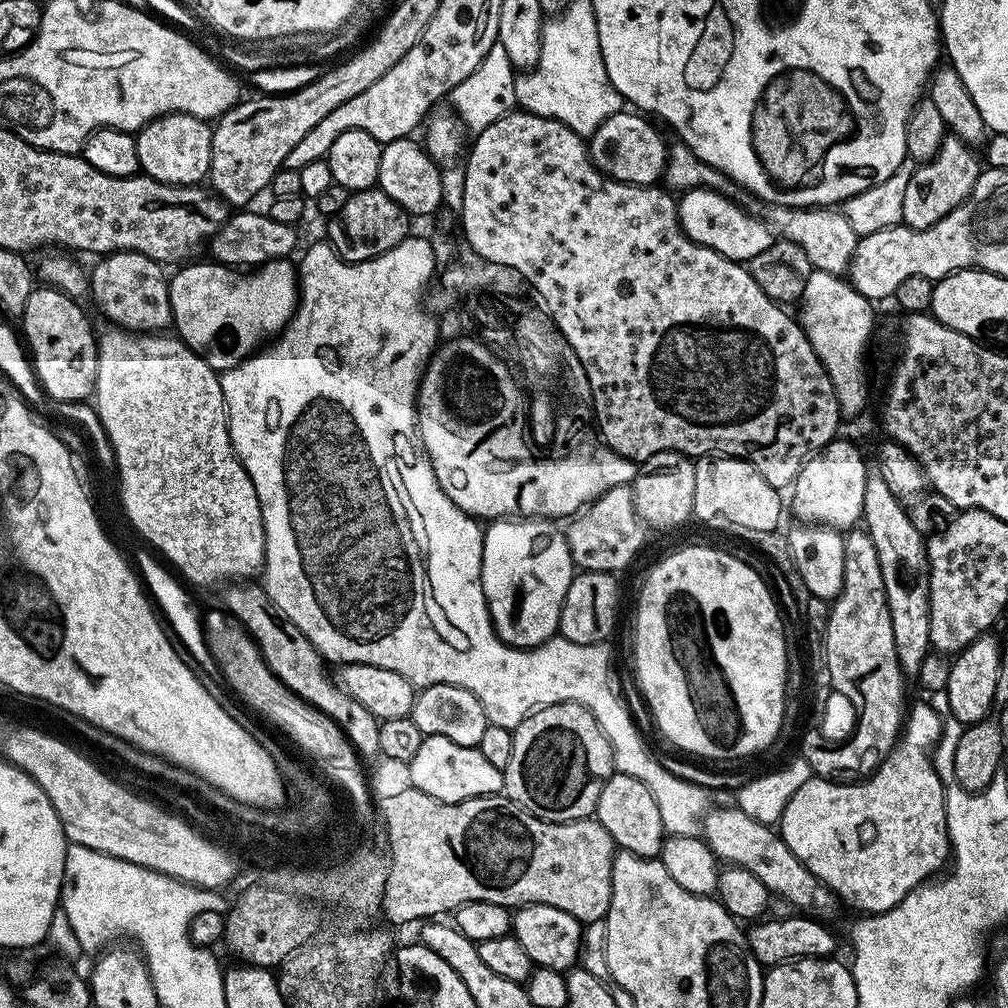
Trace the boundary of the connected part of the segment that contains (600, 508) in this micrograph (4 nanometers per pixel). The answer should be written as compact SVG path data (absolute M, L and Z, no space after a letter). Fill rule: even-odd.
M629 485L614 486L610 490L603 492L597 500L587 505L575 518L567 521L568 528L563 529L564 537L570 550L570 558L577 569L586 572L610 572L620 574L623 568L628 568L632 564L632 559L640 552L640 547L644 544L645 525L642 523L640 515L636 513L634 506L634 494Z

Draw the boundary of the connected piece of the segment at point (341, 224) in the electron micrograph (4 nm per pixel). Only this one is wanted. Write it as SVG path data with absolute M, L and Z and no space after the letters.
M373 186L349 195L346 206L342 206L342 210L338 210L338 214L334 214L327 221L326 240L342 259L357 264L378 258L386 254L386 250L394 250L398 242L409 236L408 223L408 211L398 206L398 202L394 202L394 198L387 196L379 186Z

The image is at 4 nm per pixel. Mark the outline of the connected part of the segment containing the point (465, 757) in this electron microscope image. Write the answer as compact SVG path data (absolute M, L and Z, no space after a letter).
M425 736L422 746L418 746L418 754L414 754L412 763L407 765L406 772L411 787L430 794L430 798L438 798L442 802L462 802L475 796L490 796L503 793L504 774L498 766L490 766L486 758L482 758L479 747L467 748L450 742L450 738L441 736Z

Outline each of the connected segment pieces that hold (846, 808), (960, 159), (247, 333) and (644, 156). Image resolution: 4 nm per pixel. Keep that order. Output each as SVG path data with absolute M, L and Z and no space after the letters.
M931 703L916 704L913 708L911 705L892 752L875 772L856 782L860 784L813 778L798 786L794 798L786 802L786 810L781 814L778 825L779 836L801 860L802 866L816 875L844 904L853 904L857 913L877 914L890 910L918 885L931 881L949 863L944 787L938 778L932 753L940 741L941 731L942 718L932 709Z
M949 134L934 159L917 166L906 182L906 194L902 198L902 221L910 228L932 228L934 222L946 218L950 210L962 206L974 190L974 182L980 177L982 160L975 156L973 145Z
M288 258L271 260L269 264L261 264L255 270L249 271L252 273L248 277L244 277L240 273L243 271L235 267L215 262L207 262L208 264L188 262L177 267L173 271L176 273L171 273L168 289L172 307L172 324L177 328L175 331L179 339L195 352L206 354L208 365L218 374L241 364L265 341L283 332L284 327L292 321L298 303L298 272L292 262Z
M621 110L606 118L606 122L602 122L587 141L588 156L593 166L602 175L618 182L655 185L664 175L670 147L669 141L664 141L655 126L647 115L636 110Z

